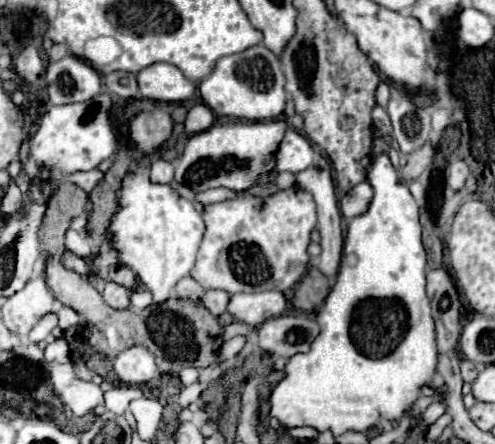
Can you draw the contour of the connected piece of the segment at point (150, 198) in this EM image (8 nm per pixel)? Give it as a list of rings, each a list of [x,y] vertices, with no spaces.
[[[136,164],[130,166],[122,178],[120,188],[116,190],[116,200],[120,210],[110,220],[108,246],[116,250],[118,262],[128,266],[152,296],[154,292],[160,292],[152,288],[176,286],[180,278],[190,274],[196,262],[196,252],[204,236],[204,220],[200,218],[200,212],[170,184],[150,182],[148,174]]]

